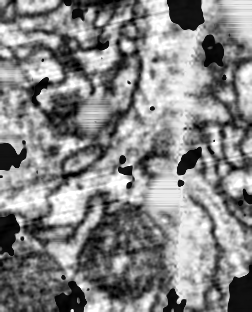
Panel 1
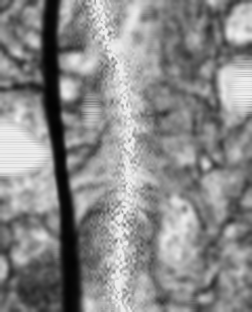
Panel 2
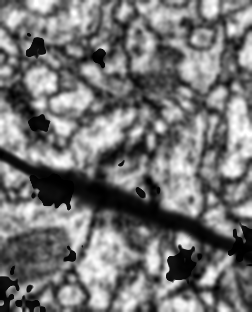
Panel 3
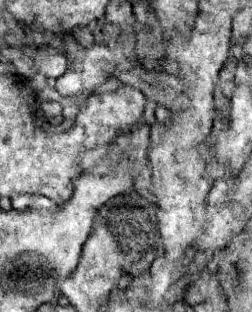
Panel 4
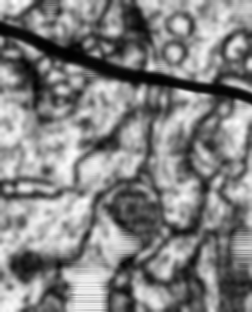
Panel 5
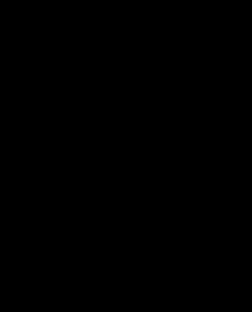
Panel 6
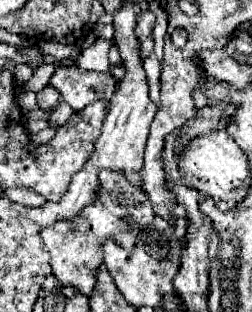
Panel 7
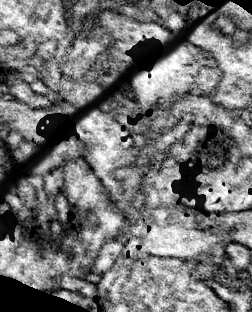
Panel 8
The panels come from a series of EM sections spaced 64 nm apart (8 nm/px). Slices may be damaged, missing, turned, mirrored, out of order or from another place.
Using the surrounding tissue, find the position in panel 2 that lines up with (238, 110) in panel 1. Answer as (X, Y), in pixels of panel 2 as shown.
(221, 107)

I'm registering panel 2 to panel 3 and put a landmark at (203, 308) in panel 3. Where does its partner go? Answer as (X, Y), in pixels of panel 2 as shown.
(199, 311)

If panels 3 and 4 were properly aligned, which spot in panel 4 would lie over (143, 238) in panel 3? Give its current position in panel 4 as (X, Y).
(133, 263)

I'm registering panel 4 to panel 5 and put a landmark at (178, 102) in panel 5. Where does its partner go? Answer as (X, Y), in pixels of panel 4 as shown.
(175, 111)

